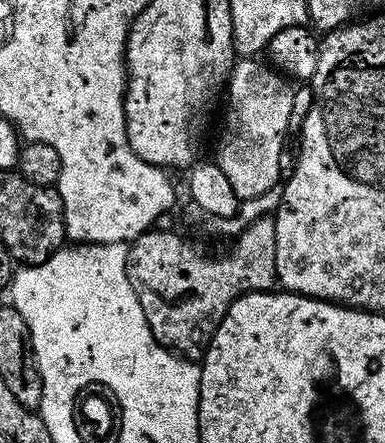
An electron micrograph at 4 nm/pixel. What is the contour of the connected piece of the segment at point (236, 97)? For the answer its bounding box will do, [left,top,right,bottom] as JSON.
[213,57,295,201]

